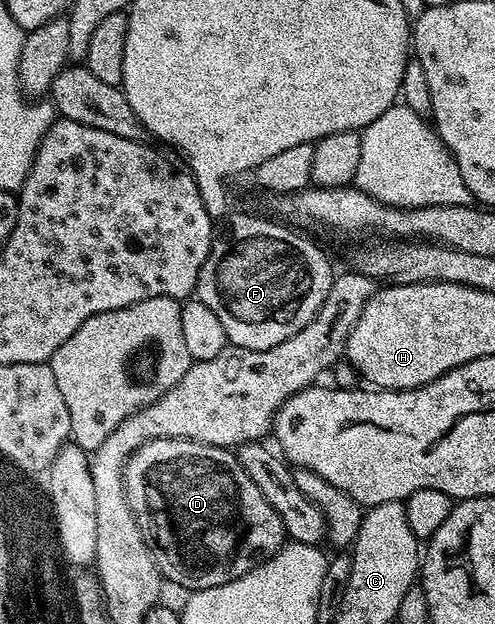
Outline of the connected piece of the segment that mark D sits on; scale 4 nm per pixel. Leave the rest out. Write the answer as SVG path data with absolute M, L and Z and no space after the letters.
M154 439L145 445L138 447L135 452L127 458L123 464L123 488L127 494L127 504L132 515L135 516L135 523L141 529L141 537L147 542L147 547L159 567L159 574L163 576L168 584L176 583L184 587L184 592L190 593L201 589L213 589L217 585L225 585L269 561L288 542L287 530L283 524L283 518L265 501L265 493L253 485L253 477L249 477L247 470L239 464L239 456L234 450L226 447L213 447L209 443L198 443L192 439Z

